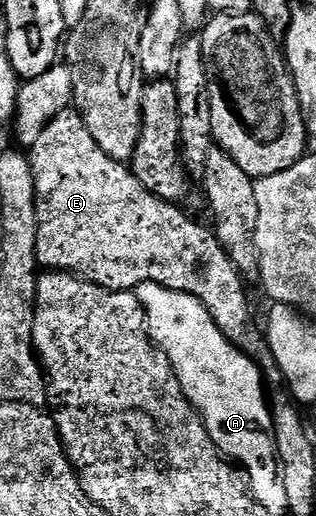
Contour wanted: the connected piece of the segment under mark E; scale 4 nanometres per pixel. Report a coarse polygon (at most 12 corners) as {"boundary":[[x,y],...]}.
{"boundary":[[75,109],[30,148],[38,260],[200,299],[285,385],[245,275]]}

